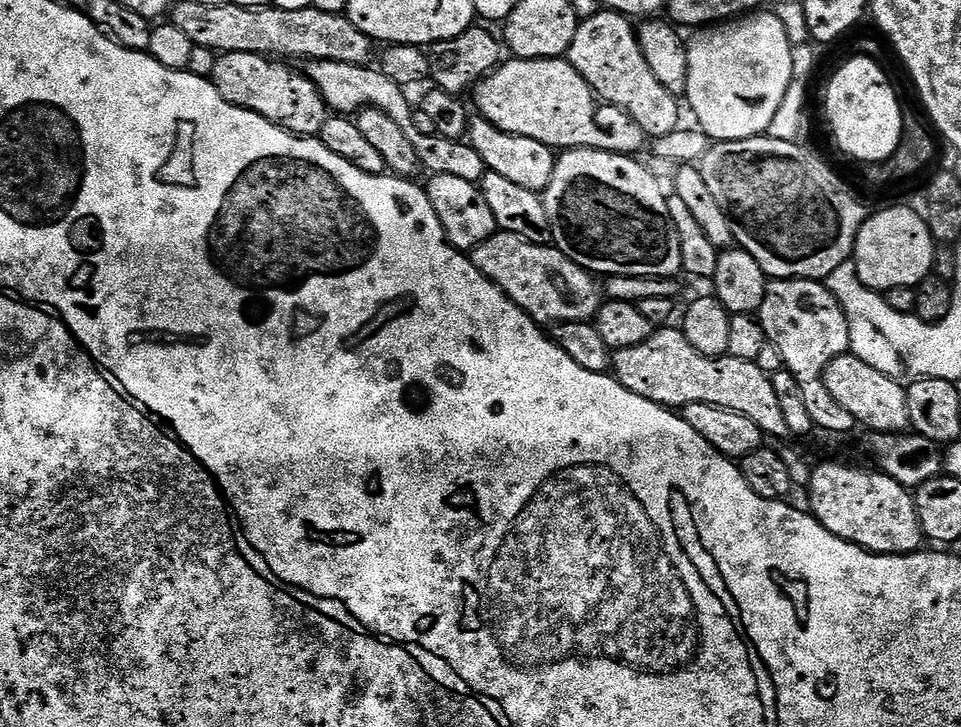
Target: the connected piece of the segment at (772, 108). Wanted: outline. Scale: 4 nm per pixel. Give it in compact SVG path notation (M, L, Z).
M756 10L739 18L705 26L695 33L688 45L688 91L686 104L692 107L696 115L695 123L699 131L708 135L709 141L745 140L751 136L762 136L767 133L770 122L774 122L774 114L778 114L778 106L782 106L782 98L786 98L786 90L792 81L792 49L786 28L775 11Z

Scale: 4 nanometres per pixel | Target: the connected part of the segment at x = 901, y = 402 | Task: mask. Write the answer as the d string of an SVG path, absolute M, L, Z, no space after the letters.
M845 354L834 358L830 366L822 373L830 396L842 410L854 414L857 425L868 432L906 432L912 427L910 406L906 406L908 393L901 381L882 374L882 370L874 370L862 362L862 358Z

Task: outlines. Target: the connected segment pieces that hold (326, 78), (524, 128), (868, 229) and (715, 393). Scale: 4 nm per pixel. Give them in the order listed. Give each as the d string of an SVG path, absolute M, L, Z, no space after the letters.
M309 60L303 65L305 76L314 82L318 94L322 94L325 104L336 114L356 114L366 108L377 108L382 114L390 114L391 120L406 134L406 139L418 150L421 169L432 176L438 174L454 174L454 178L463 178L465 182L479 184L486 171L482 162L482 154L474 150L467 139L451 140L445 136L422 134L418 126L414 126L414 104L408 101L409 94L398 82L391 80L379 67L346 62L330 62L329 60Z
M508 58L474 85L476 108L483 119L503 132L534 138L553 150L593 148L603 152L636 154L646 137L642 126L621 108L598 102L592 87L567 59L518 60Z
M884 208L877 216L869 215L856 239L854 259L858 278L862 283L873 290L887 290L906 286L915 288L923 280L927 280L934 268L934 241L928 224L923 215L912 208Z
M660 326L652 331L646 342L638 342L638 346L626 346L612 352L611 371L616 381L626 390L638 394L638 398L646 398L650 402L660 404L669 410L683 410L694 402L706 402L710 406L722 406L726 410L734 410L738 414L746 414L746 418L754 418L764 431L765 437L784 438L789 435L786 417L778 407L778 398L774 395L771 375L760 369L754 360L743 360L733 356L707 356L698 354L694 346L686 338L686 334L673 326Z

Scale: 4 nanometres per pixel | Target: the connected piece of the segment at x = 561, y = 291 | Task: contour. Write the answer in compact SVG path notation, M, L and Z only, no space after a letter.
M497 231L486 242L471 249L475 268L494 282L522 311L541 326L579 320L591 321L602 303L597 277L578 266L552 244L535 244L518 234Z

